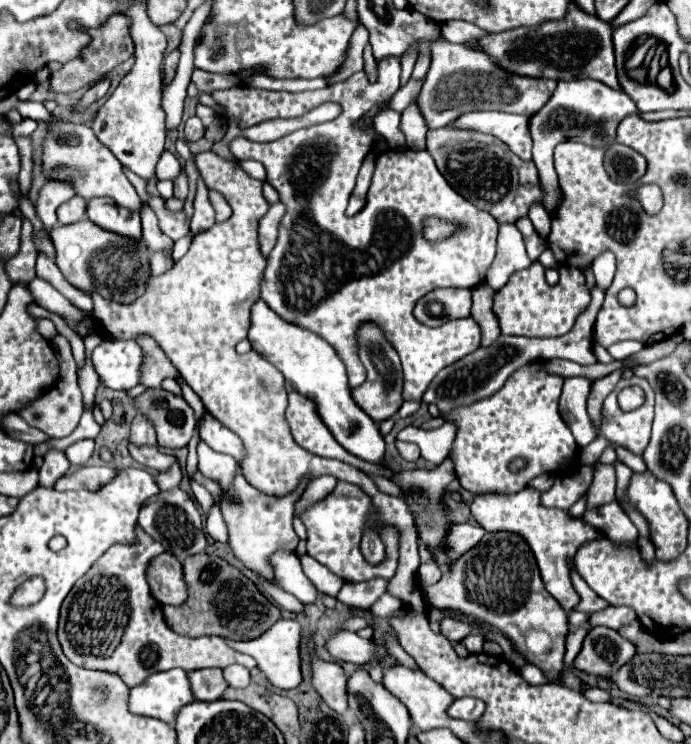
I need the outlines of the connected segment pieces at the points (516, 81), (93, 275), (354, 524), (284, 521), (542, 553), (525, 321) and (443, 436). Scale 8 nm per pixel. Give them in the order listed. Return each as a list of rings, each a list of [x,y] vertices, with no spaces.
[[[436,40],[430,50],[432,66],[422,84],[422,92],[418,94],[418,106],[428,128],[442,128],[454,122],[456,116],[480,110],[510,112],[530,118],[546,104],[556,88],[554,80],[510,76],[510,72],[502,72],[502,68],[498,68],[498,64],[494,64],[494,60],[490,60],[482,50],[450,44],[448,40]]]
[[[90,220],[54,226],[50,236],[56,248],[56,266],[74,288],[86,294],[98,292],[100,296],[106,296],[106,300],[118,300],[120,304],[132,304],[146,290],[146,280],[150,280],[150,260],[144,240],[136,242],[128,240],[128,236],[106,232]]]
[[[342,480],[326,498],[308,506],[300,516],[308,530],[308,554],[344,582],[364,582],[376,576],[390,580],[398,568],[398,532],[394,528],[382,528],[382,540],[386,540],[386,560],[382,564],[372,566],[362,558],[360,540],[366,530],[366,516],[370,516],[370,498],[356,484],[342,484]]]
[[[240,470],[234,476],[234,482],[228,490],[222,490],[220,494],[220,510],[224,516],[224,522],[228,526],[228,544],[234,552],[234,556],[252,572],[272,580],[272,568],[270,568],[270,554],[288,548],[296,550],[298,546],[298,536],[292,528],[292,516],[294,516],[294,506],[300,500],[302,492],[306,490],[310,480],[302,480],[302,488],[290,492],[290,496],[266,496],[264,492],[258,492],[254,486],[246,482],[246,478],[240,474]]]
[[[524,488],[518,494],[484,494],[484,496],[476,496],[474,502],[470,504],[472,516],[476,518],[476,522],[486,530],[486,532],[518,532],[528,546],[532,548],[536,560],[538,560],[538,568],[544,580],[546,590],[560,602],[560,606],[570,612],[578,602],[580,596],[572,586],[570,580],[570,562],[574,560],[574,554],[578,552],[578,548],[584,542],[602,538],[604,534],[598,532],[594,526],[586,524],[582,518],[574,518],[570,516],[568,510],[560,510],[560,508],[546,508],[540,504],[540,492],[532,490],[532,488]]]
[[[534,260],[530,268],[514,272],[506,286],[494,294],[492,312],[498,318],[502,334],[514,336],[564,336],[576,322],[578,314],[588,306],[590,292],[584,274],[578,268],[560,266],[560,282],[550,286],[544,278],[544,266]]]
[[[442,424],[436,430],[420,430],[414,426],[406,426],[404,430],[400,430],[398,440],[418,444],[424,460],[440,464],[448,456],[450,446],[454,442],[454,428],[454,424]]]

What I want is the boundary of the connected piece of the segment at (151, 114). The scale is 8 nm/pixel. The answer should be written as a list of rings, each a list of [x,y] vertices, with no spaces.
[[[134,4],[124,12],[132,20],[132,40],[136,44],[136,64],[132,70],[120,80],[114,94],[106,100],[106,104],[98,110],[92,130],[96,138],[110,148],[110,152],[134,174],[144,180],[150,180],[156,172],[158,156],[164,152],[164,136],[166,136],[166,122],[162,110],[162,60],[166,50],[166,36],[162,30],[150,22],[146,14],[146,6]]]

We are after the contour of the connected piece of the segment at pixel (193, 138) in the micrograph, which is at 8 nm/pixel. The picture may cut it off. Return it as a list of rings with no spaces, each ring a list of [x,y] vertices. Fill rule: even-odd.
[[[192,116],[186,124],[184,124],[184,138],[186,142],[198,142],[204,136],[204,126],[200,122],[200,118]]]

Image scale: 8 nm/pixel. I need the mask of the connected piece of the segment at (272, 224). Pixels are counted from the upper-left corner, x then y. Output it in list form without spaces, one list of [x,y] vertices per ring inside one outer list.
[[[282,202],[278,204],[272,204],[268,214],[260,220],[260,230],[258,230],[258,240],[260,240],[260,250],[264,256],[268,256],[278,240],[278,226],[280,226],[280,220],[286,212],[286,206]]]

